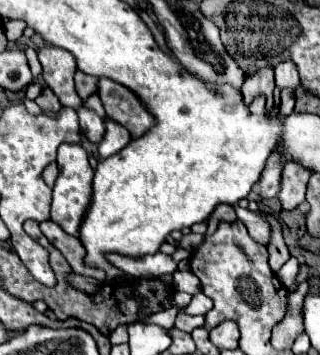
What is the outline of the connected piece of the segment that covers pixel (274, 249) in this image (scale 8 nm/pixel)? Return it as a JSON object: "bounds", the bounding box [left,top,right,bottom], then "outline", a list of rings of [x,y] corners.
{"bounds":[267,217,290,273],"outline":[[[267,217],[271,227],[273,227],[273,233],[271,233],[271,245],[269,245],[269,265],[271,265],[271,271],[278,273],[283,264],[285,264],[290,258],[289,250],[285,244],[283,235],[281,235],[281,227],[279,223],[275,221],[275,217]]]}

